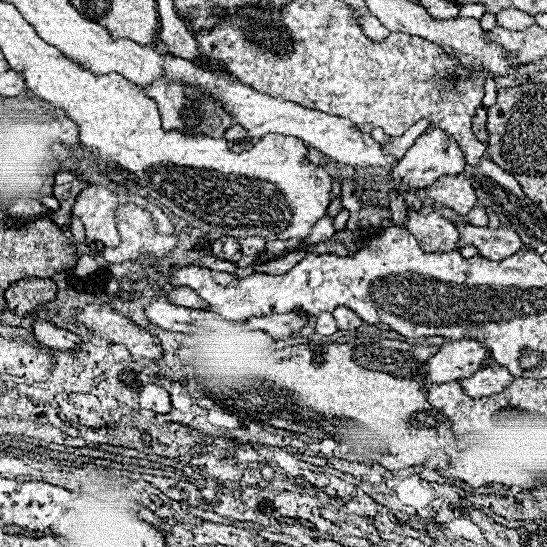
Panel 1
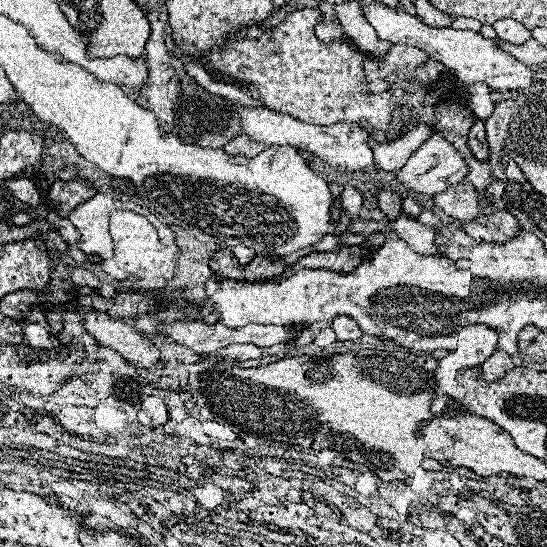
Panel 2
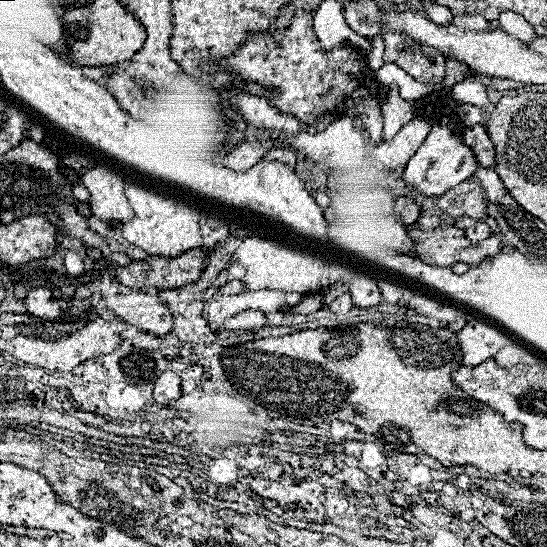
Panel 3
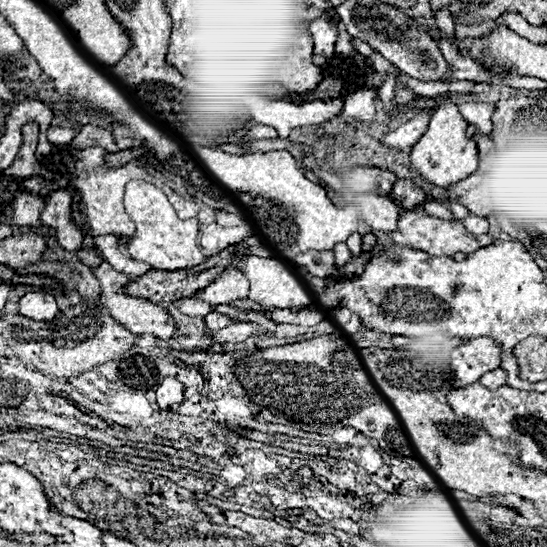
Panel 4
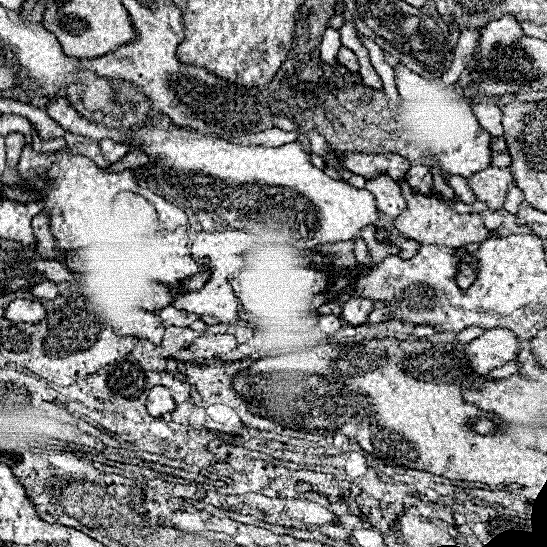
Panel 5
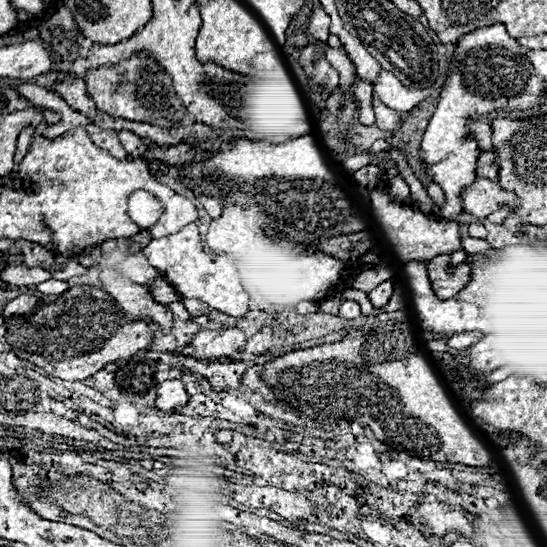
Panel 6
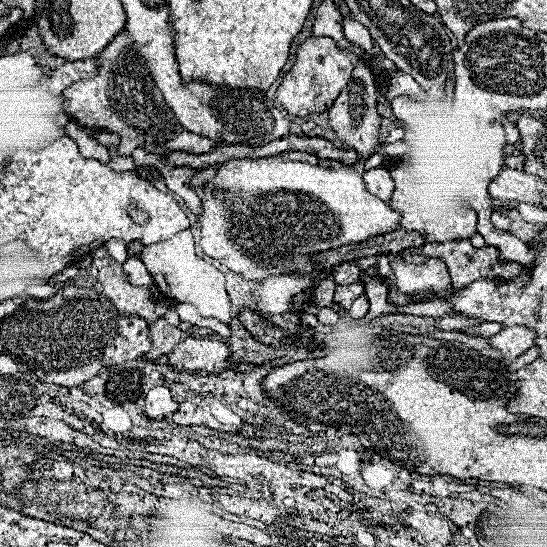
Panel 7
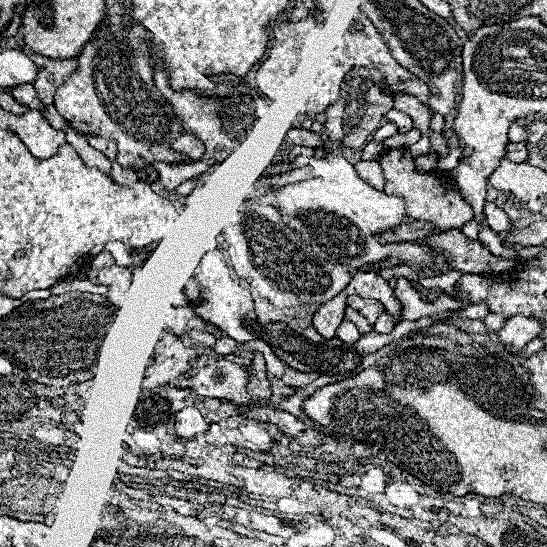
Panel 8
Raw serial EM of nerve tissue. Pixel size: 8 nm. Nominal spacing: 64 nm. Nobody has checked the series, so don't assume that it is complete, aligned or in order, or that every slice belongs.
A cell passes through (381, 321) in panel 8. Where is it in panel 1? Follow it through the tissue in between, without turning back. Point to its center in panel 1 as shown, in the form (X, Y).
(346, 320)

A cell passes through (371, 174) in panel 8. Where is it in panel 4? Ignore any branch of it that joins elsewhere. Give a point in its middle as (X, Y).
(378, 210)

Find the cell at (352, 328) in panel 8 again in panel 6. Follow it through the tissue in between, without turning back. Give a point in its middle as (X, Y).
(348, 311)

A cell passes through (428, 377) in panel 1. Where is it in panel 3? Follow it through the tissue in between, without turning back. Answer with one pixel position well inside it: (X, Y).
(482, 338)

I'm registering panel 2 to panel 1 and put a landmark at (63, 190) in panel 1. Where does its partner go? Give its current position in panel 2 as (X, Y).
(59, 202)

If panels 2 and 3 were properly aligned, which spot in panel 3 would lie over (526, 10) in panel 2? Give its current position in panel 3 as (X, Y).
(527, 3)

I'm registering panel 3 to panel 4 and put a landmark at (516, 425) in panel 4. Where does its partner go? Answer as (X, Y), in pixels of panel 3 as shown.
(534, 401)

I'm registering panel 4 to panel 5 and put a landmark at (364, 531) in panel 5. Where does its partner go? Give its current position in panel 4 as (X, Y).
(373, 524)

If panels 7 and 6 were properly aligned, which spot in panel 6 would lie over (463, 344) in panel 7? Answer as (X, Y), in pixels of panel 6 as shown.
(448, 353)

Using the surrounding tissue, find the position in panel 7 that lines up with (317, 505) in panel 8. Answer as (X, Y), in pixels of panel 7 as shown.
(289, 486)

